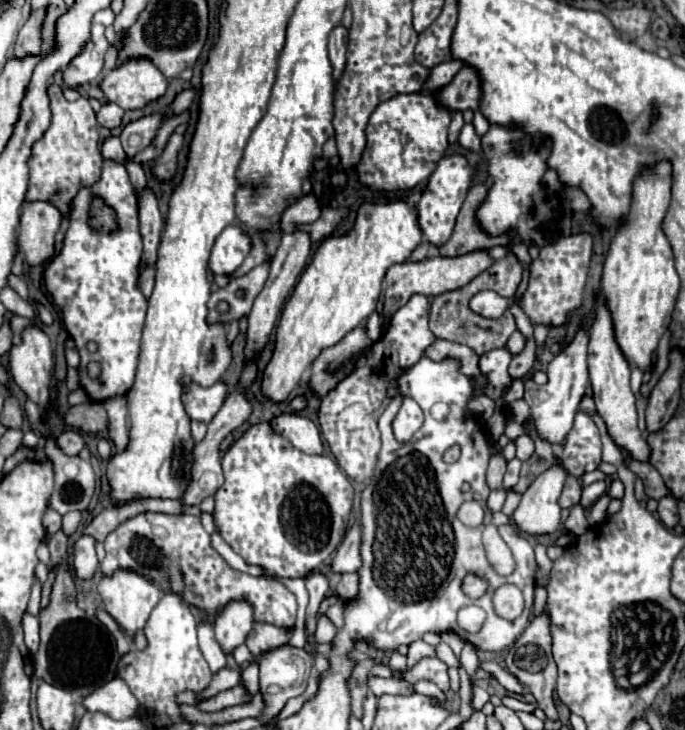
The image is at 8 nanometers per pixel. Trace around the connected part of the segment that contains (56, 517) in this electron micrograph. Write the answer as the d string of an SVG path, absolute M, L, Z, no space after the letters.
M47 509L43 523L45 523L47 533L55 533L55 531L59 531L59 529L61 529L61 515L59 515L59 513L55 513L53 509Z

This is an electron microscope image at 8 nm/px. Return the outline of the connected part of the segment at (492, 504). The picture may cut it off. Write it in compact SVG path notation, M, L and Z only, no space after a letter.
M505 489L491 491L491 495L489 495L489 499L487 499L487 507L489 507L491 511L501 511L501 507L503 507L503 503L505 503L505 495L507 495Z

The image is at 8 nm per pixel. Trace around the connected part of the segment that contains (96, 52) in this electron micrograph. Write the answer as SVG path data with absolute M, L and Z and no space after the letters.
M91 25L91 41L83 47L83 53L79 57L71 59L71 65L63 69L63 81L67 87L79 87L87 85L91 81L97 81L101 69L103 69L103 57L109 43L105 37L105 25Z

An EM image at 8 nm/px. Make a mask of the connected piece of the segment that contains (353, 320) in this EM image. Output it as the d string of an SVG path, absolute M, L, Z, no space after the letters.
M403 201L385 205L363 203L353 229L345 237L325 239L283 309L275 335L275 351L261 377L261 393L273 403L287 401L289 393L299 385L303 371L317 355L365 323L377 307L385 271L395 263L407 261L419 243L417 215Z

